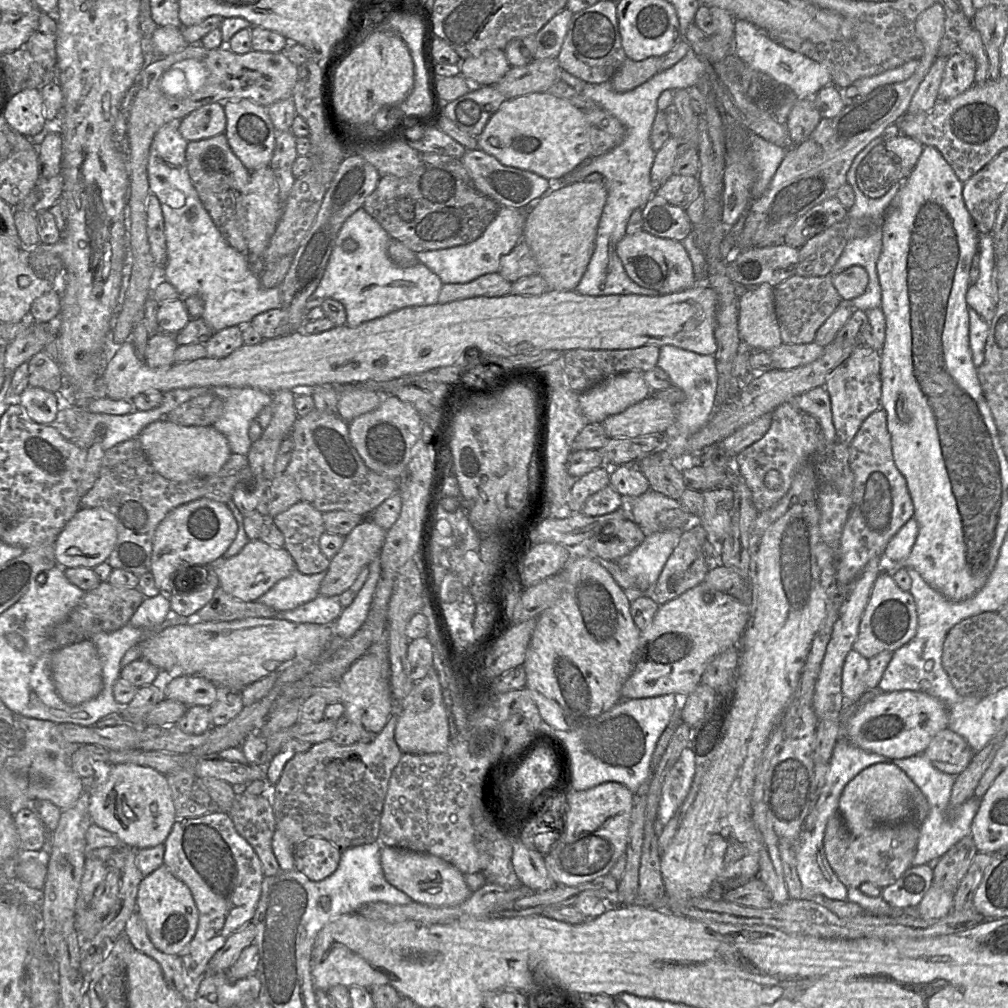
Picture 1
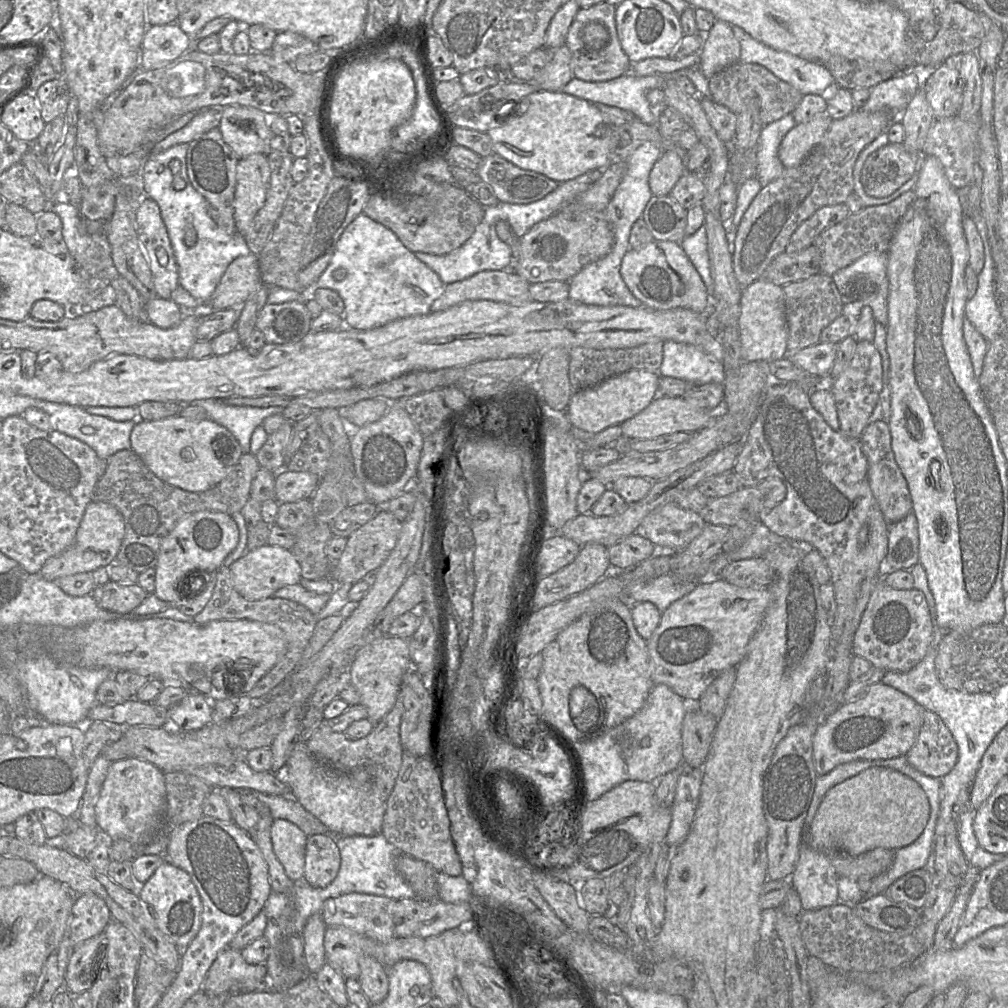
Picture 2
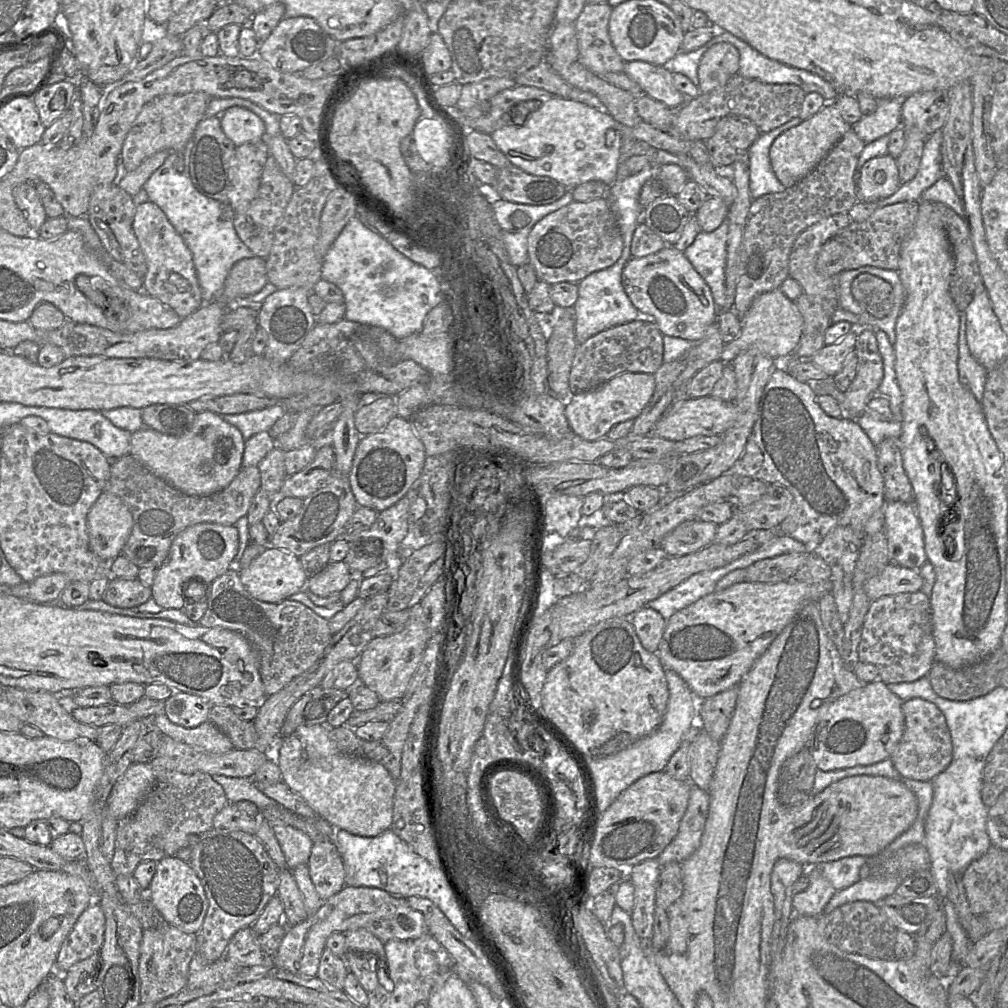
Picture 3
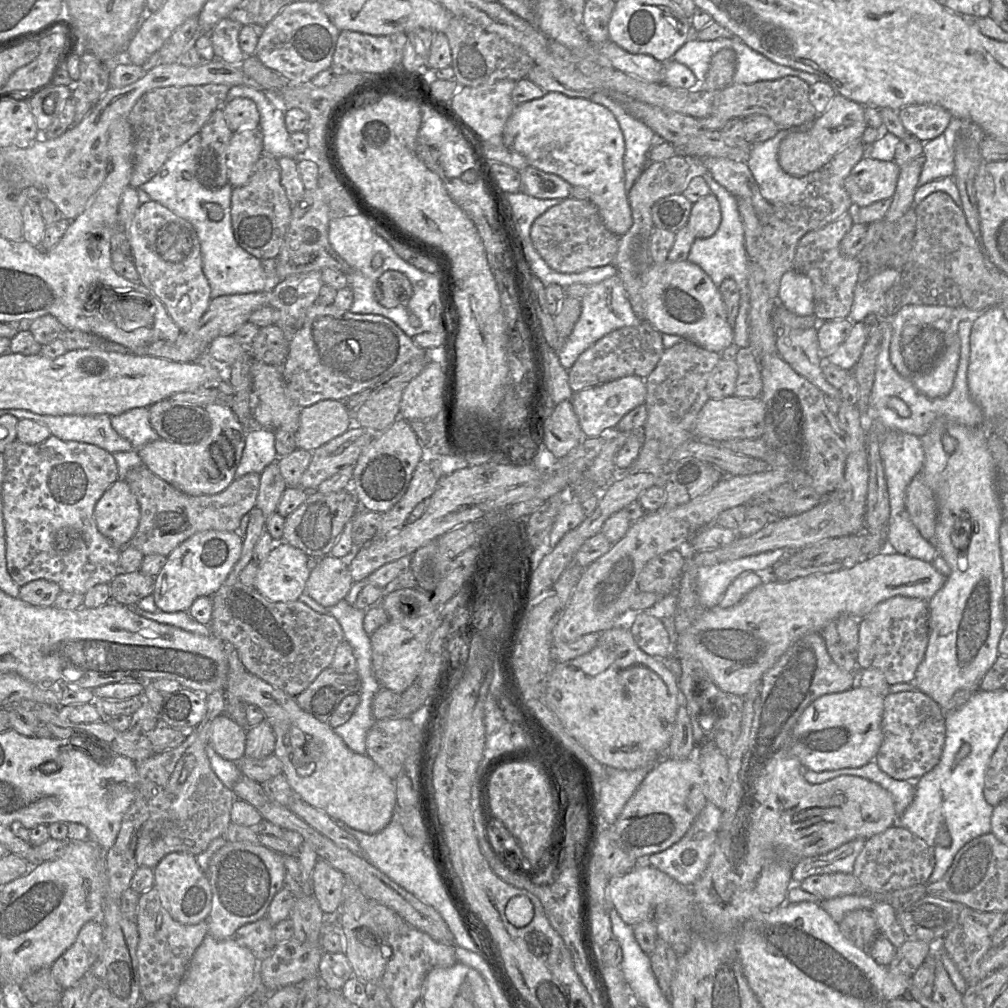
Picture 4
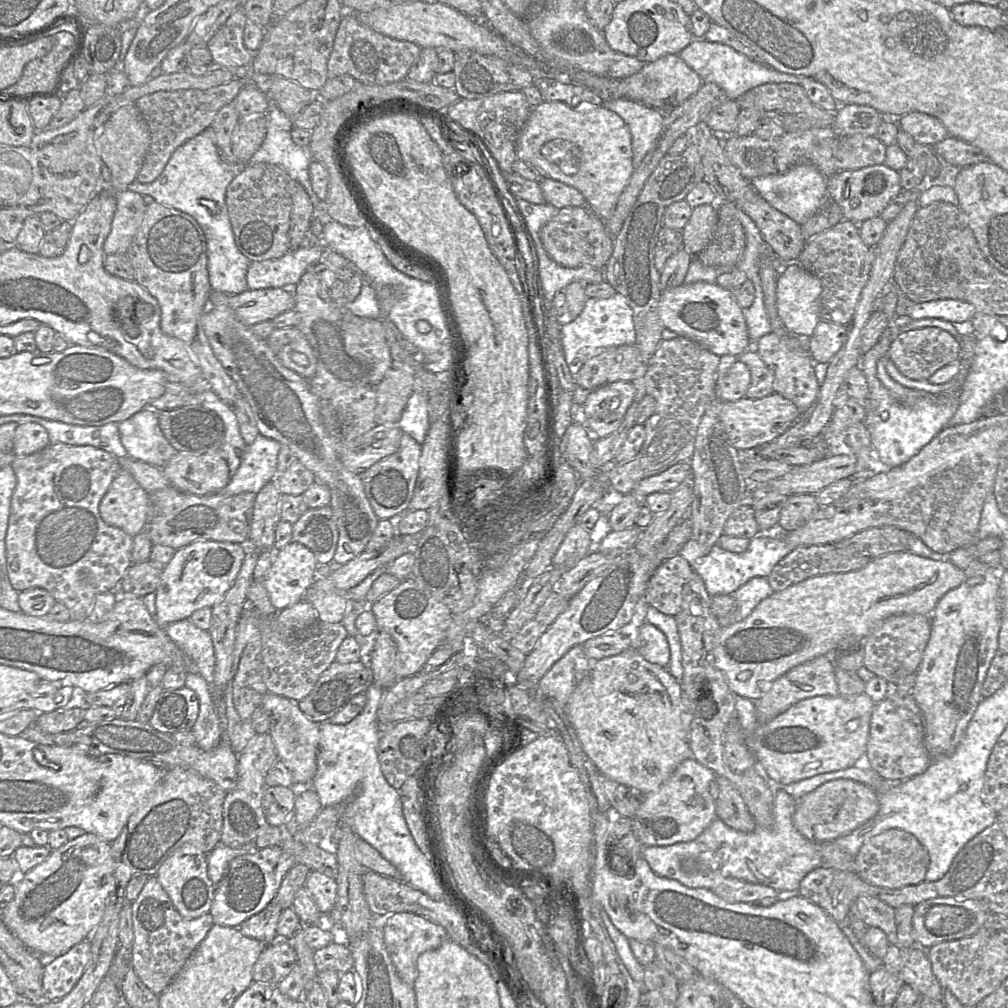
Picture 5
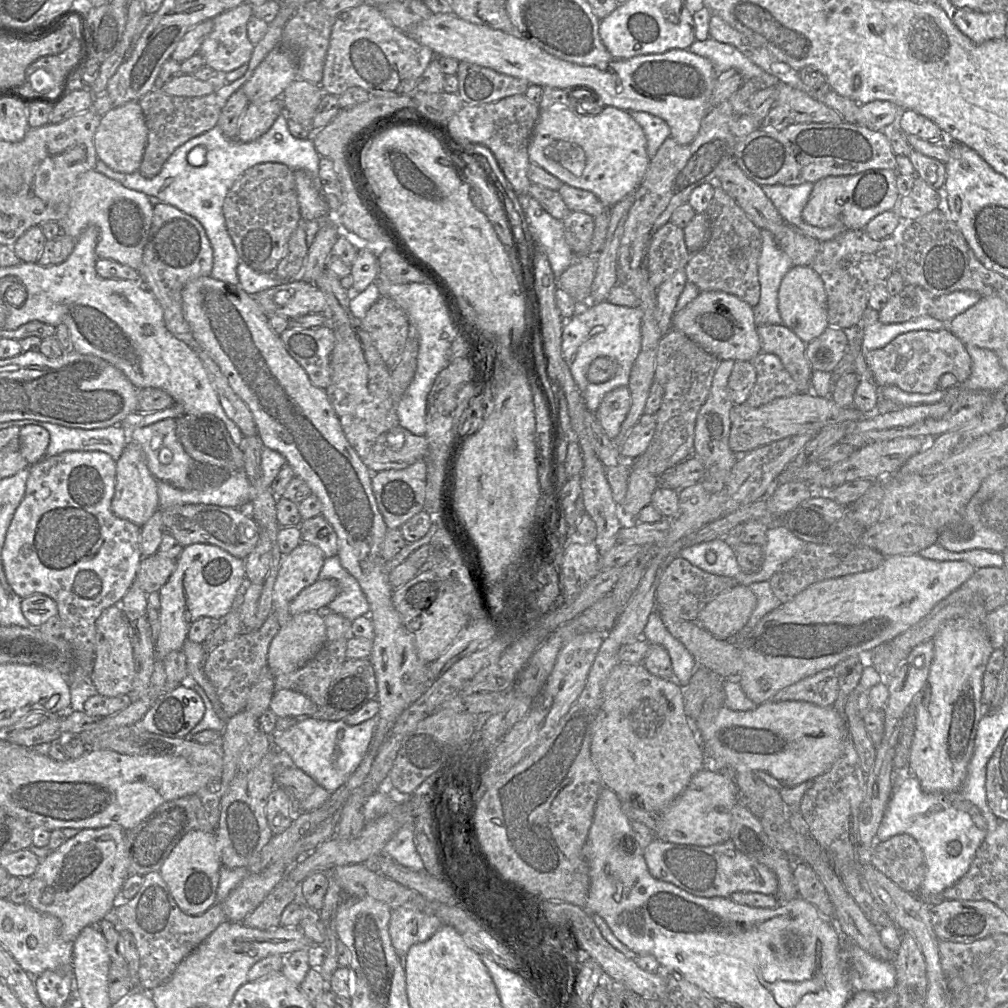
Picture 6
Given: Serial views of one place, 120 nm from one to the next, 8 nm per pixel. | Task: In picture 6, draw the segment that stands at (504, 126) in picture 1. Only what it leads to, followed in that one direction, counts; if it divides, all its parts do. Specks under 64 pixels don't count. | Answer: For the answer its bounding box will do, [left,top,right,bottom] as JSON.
[528,104,650,207]

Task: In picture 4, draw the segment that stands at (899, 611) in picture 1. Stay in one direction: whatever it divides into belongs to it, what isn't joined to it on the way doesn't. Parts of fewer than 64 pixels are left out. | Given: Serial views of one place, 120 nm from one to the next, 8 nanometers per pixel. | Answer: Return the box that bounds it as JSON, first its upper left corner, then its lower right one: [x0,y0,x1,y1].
[857,596,928,685]

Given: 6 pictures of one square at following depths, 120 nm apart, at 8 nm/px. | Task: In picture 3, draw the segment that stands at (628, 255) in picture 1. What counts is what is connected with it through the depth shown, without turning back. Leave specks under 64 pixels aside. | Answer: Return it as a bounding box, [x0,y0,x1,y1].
[621,245,718,342]

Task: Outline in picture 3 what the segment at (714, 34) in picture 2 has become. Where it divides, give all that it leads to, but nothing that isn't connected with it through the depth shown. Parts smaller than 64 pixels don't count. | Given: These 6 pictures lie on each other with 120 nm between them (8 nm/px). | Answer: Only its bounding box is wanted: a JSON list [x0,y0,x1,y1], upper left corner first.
[699,42,740,92]

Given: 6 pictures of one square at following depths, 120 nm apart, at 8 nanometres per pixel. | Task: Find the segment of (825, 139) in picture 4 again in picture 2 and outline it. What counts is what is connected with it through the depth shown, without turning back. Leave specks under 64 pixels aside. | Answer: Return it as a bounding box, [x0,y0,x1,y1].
[778,111,832,168]

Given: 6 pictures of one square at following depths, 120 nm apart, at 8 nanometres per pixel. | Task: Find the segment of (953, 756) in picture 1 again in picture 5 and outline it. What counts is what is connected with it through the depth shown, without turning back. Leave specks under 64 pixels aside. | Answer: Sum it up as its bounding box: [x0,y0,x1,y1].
[866,694,932,782]

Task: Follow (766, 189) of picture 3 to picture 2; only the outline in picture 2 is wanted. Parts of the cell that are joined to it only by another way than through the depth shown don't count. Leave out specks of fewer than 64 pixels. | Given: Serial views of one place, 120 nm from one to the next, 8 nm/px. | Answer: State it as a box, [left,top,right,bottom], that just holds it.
[756,114,797,187]

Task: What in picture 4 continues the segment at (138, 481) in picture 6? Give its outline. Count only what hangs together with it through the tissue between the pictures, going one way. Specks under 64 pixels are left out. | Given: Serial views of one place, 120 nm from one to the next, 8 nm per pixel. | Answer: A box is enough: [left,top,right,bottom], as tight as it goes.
[93,480,140,549]

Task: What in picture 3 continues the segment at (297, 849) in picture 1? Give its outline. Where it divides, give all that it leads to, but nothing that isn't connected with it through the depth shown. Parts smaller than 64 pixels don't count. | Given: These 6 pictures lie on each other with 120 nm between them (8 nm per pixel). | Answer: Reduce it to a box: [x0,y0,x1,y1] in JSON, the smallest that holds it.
[308,840,345,901]

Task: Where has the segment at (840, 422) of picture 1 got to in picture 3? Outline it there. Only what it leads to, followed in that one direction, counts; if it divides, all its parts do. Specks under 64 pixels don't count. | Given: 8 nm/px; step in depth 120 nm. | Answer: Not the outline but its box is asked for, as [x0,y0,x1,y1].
[841,328,884,420]

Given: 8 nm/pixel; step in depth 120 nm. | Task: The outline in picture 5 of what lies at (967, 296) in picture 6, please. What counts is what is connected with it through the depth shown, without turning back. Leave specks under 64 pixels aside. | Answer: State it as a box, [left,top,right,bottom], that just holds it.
[906,299,976,323]

